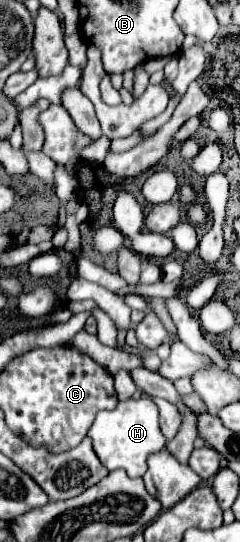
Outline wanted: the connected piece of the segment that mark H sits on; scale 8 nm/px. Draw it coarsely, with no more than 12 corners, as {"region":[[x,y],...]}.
{"region":[[150,396],[96,416],[88,436],[108,470],[144,476],[166,446]]}

